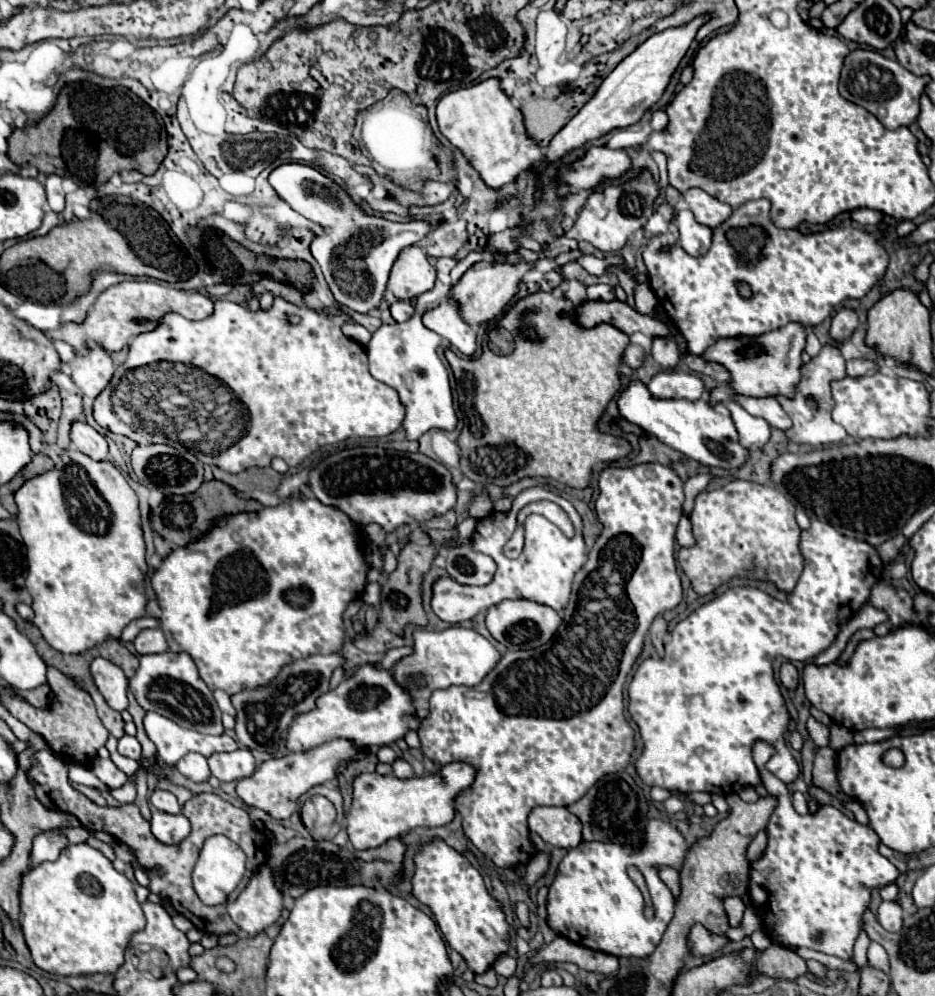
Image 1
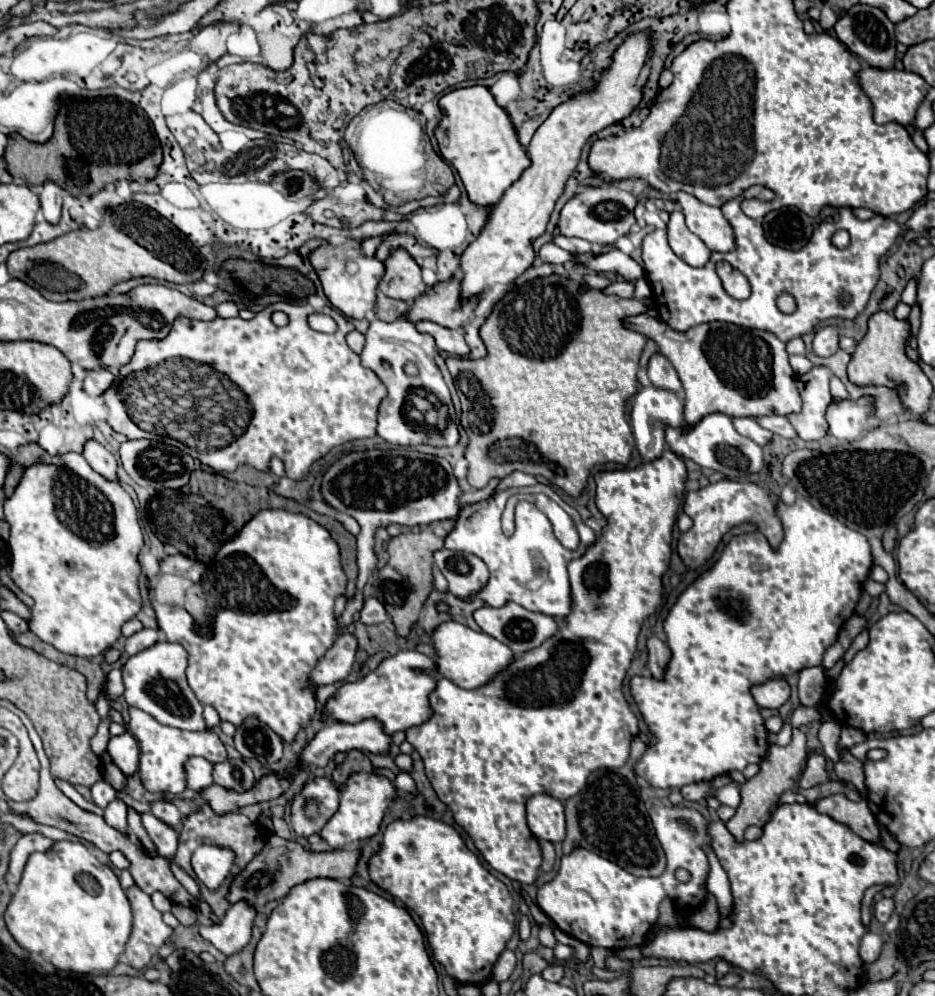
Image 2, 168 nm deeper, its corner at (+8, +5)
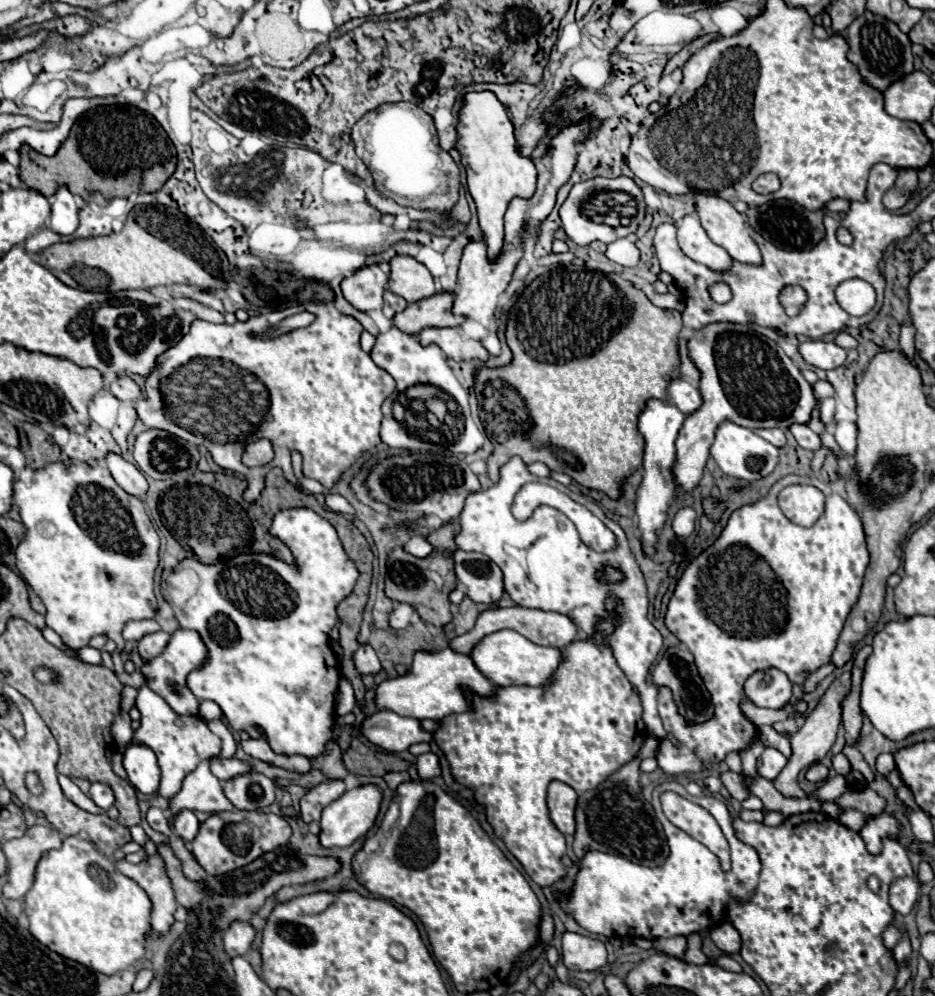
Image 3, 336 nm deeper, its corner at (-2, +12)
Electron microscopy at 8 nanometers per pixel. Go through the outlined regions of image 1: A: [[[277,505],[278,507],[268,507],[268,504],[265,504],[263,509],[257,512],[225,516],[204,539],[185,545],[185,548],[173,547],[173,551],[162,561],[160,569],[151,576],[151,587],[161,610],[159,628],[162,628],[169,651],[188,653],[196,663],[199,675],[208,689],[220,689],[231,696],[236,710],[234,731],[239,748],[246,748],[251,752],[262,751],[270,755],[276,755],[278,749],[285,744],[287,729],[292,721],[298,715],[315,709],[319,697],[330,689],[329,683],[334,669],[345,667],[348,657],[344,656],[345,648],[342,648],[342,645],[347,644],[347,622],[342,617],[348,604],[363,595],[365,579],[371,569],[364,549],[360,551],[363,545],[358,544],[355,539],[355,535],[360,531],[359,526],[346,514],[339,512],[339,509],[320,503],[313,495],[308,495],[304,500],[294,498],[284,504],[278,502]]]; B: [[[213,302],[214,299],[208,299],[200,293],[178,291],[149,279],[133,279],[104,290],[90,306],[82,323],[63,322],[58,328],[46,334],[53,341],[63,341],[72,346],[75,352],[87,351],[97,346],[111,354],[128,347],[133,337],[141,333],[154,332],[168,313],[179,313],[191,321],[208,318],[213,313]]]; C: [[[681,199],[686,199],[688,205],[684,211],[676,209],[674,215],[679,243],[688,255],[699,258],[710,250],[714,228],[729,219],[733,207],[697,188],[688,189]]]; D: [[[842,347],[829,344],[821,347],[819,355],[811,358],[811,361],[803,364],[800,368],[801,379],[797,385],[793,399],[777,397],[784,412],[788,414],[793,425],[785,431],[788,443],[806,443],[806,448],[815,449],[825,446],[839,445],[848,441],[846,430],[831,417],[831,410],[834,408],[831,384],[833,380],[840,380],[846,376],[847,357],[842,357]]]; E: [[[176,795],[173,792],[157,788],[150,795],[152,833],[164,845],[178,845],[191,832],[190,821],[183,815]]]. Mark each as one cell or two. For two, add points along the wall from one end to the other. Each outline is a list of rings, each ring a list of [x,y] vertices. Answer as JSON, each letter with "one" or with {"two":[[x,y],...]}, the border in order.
{"A":{"two":[[343,651],[319,653],[294,660],[286,664],[263,687],[244,688],[231,696]]},"B":"one","C":{"two":[[685,208],[701,224],[713,229]]},"D":"one","E":{"two":[[152,807],[170,814],[178,814],[181,810]]}}

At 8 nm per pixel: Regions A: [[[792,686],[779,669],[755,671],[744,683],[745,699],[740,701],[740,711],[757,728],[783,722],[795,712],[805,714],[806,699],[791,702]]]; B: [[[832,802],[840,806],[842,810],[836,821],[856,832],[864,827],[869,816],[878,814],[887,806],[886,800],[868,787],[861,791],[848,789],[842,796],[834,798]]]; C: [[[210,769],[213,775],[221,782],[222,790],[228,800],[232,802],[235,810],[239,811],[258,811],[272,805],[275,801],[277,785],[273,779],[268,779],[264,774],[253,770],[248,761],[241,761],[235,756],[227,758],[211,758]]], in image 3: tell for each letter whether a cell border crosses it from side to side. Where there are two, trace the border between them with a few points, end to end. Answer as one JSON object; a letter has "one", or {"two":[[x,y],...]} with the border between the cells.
{"A":{"two":[[745,698],[758,706],[772,709],[779,709],[786,703],[791,702]]},"B":{"two":[[842,810],[844,808],[856,808],[869,815]]},"C":{"two":[[253,770],[234,776],[226,780],[222,785]]}}

